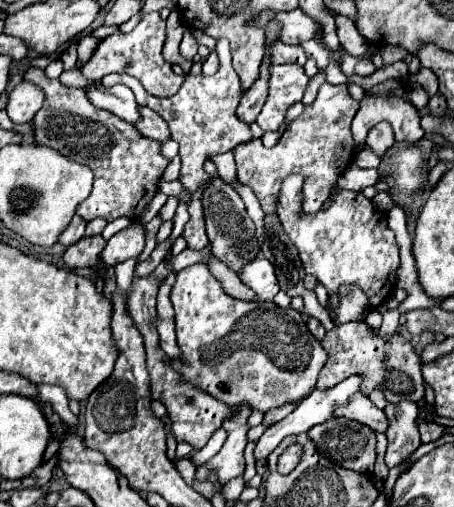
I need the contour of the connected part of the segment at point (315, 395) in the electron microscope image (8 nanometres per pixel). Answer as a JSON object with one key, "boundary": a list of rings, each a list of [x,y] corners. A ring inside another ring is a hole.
{"boundary":[[[354,375],[354,377],[348,377],[346,381],[342,381],[340,385],[332,387],[332,389],[326,389],[326,391],[314,389],[314,391],[312,391],[312,393],[310,393],[310,395],[296,407],[296,411],[292,411],[286,419],[274,423],[274,425],[260,437],[260,441],[258,441],[256,449],[254,449],[254,457],[256,457],[256,461],[264,461],[264,459],[278,447],[278,443],[280,443],[286,435],[298,435],[298,433],[304,433],[304,431],[312,429],[314,425],[324,423],[326,419],[330,419],[330,417],[332,417],[332,407],[348,403],[348,397],[360,389],[360,383],[362,383],[362,377],[360,377],[360,375]]]}

